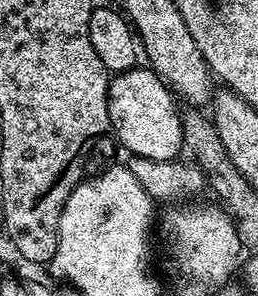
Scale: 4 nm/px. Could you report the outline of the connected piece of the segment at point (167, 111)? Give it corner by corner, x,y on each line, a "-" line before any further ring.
137,65
131,71
113,74
108,85
108,108
114,139
129,151
129,156
175,160
184,147
181,108
176,103
178,99
172,88
147,66

